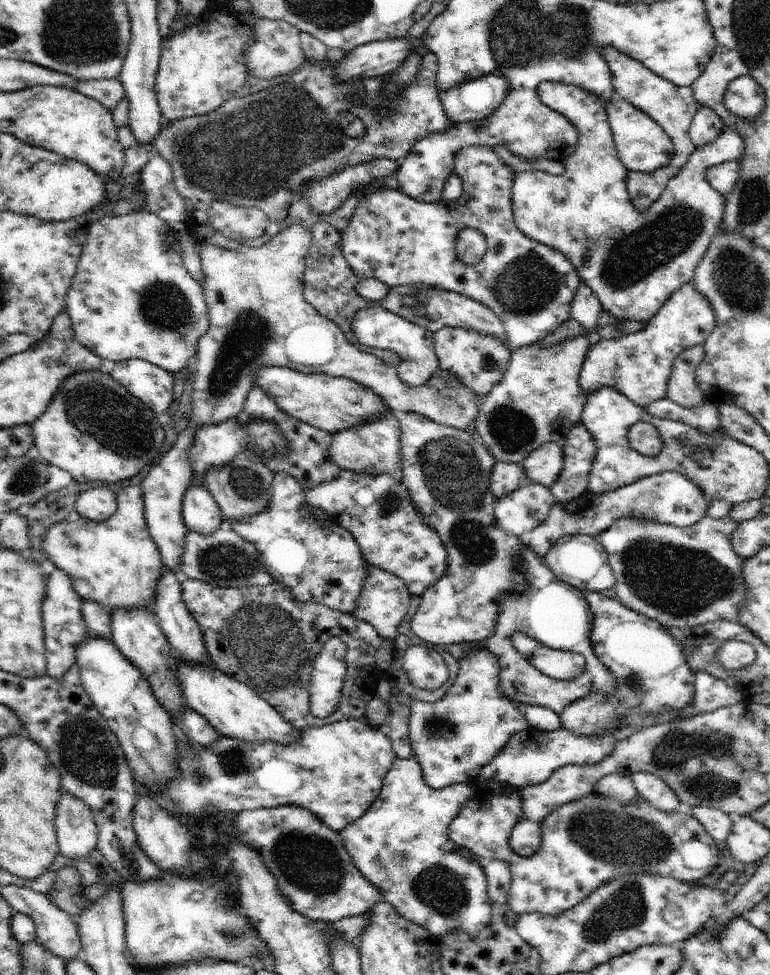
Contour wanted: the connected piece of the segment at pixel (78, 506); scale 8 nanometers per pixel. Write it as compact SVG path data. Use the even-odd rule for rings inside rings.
M98 485L78 496L74 507L74 516L103 522L108 520L116 510L116 494L112 490L108 490L106 486Z

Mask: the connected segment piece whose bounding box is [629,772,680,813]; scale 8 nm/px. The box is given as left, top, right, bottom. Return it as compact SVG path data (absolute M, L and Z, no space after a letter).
M640 772L629 777L634 788L649 806L662 813L675 812L680 806L675 793L658 776Z

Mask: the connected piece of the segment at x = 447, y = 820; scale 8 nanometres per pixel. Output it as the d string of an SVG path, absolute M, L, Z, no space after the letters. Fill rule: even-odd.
M413 758L394 760L392 768L385 775L383 786L378 798L372 804L371 808L368 808L366 814L364 814L356 823L350 824L344 831L339 833L344 847L351 855L352 861L359 872L368 880L374 884L382 894L381 901L388 902L399 913L399 916L410 920L412 923L418 924L420 927L426 928L429 931L431 937L436 939L442 939L451 933L465 933L470 937L476 937L477 934L483 932L490 923L491 920L491 904L487 894L487 879L485 878L484 866L485 862L475 862L466 859L461 856L458 847L452 840L448 839L449 825L456 819L456 816L461 812L461 809L469 802L474 796L475 792L472 788L473 783L461 783L445 787L441 790L432 789L423 778L420 764Z

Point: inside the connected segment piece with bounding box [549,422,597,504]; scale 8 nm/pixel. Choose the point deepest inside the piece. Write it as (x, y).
(579, 451)

